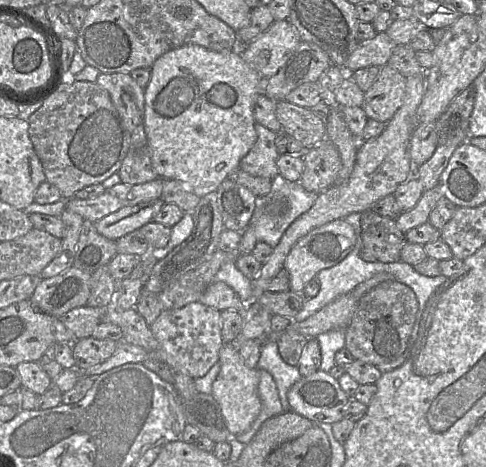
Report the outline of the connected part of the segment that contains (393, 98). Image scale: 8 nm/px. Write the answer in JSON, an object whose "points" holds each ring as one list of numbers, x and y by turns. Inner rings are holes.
{"points":[[389,65,381,67,379,76,364,92,361,108,368,119,386,124,402,104,406,78]]}

